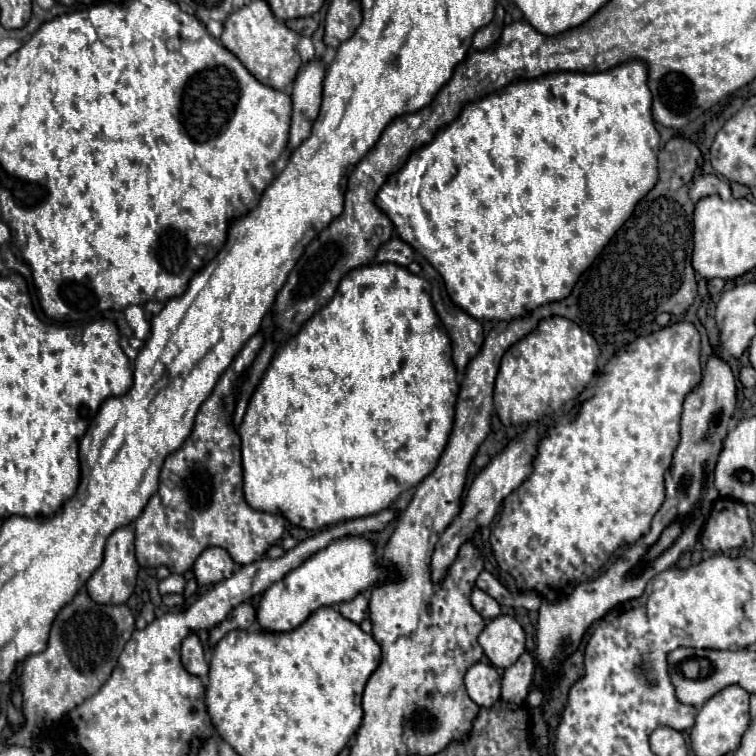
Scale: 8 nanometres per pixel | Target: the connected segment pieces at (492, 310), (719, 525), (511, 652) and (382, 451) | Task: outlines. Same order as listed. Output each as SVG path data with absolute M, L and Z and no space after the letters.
M643 60L623 62L605 72L583 74L583 72L555 72L543 78L519 80L505 86L499 92L491 92L477 102L467 104L455 122L439 130L433 142L417 148L405 166L391 174L377 194L377 206L391 218L399 236L411 244L419 254L423 254L431 266L443 276L449 298L467 314L479 320L511 320L525 316L527 312L545 306L555 300L567 298L571 294L579 276L593 264L605 244L615 236L619 226L633 214L637 202L655 186L657 182L657 152L659 152L659 132L651 114L651 92L647 86L647 64Z
M719 498L713 504L711 516L701 532L701 544L711 552L753 546L753 532L749 514L743 502L733 498Z
M501 614L483 628L479 644L493 666L509 668L525 652L525 632L513 616Z
M371 264L351 270L339 284L335 296L327 306L317 310L295 334L289 338L273 356L269 368L265 370L259 386L255 388L243 422L239 426L241 452L243 452L243 492L251 508L259 512L279 514L291 524L305 530L321 530L333 526L341 520L353 520L363 516L373 516L381 510L387 510L401 492L415 488L431 470L435 470L439 456L447 446L447 438L453 426L453 410L459 392L455 366L451 360L451 340L445 326L439 322L439 316L433 310L429 296L429 280L423 276L411 274L399 264Z

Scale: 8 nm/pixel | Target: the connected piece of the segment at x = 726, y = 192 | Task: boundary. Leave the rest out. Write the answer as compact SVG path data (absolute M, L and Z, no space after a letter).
M701 174L693 180L693 186L689 188L689 198L693 202L699 202L705 196L719 194L723 200L731 200L731 188L725 178L719 178L715 174Z

